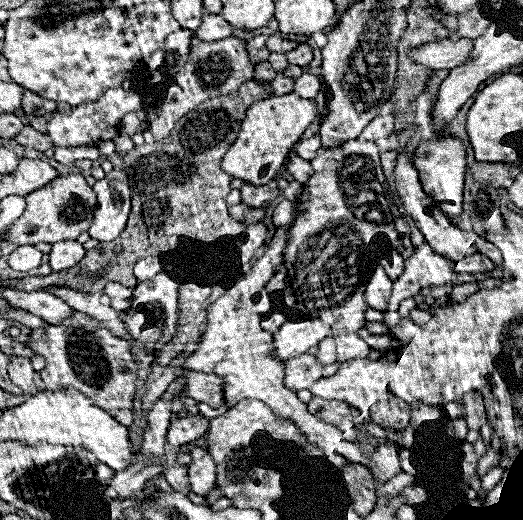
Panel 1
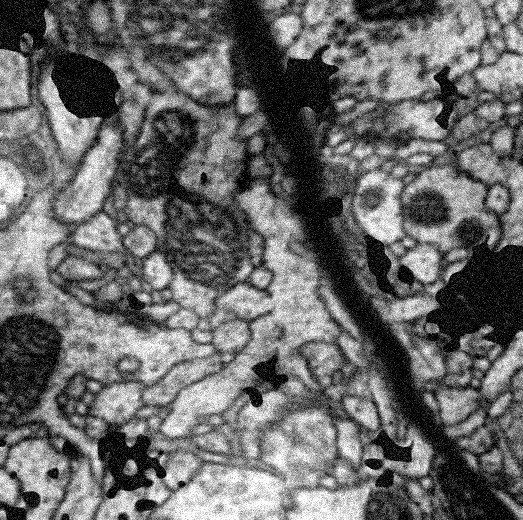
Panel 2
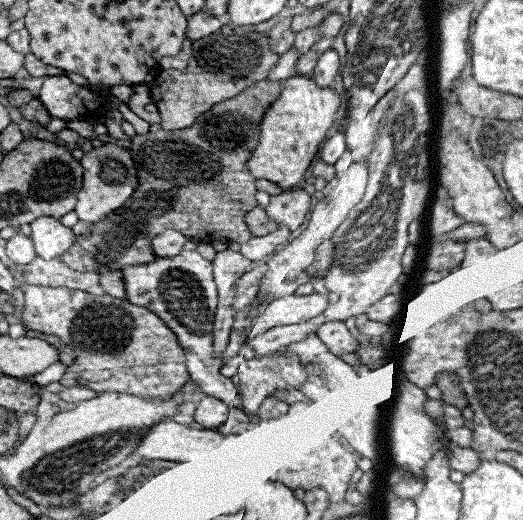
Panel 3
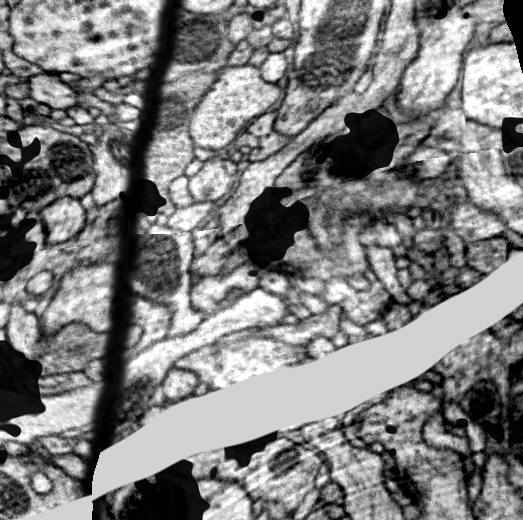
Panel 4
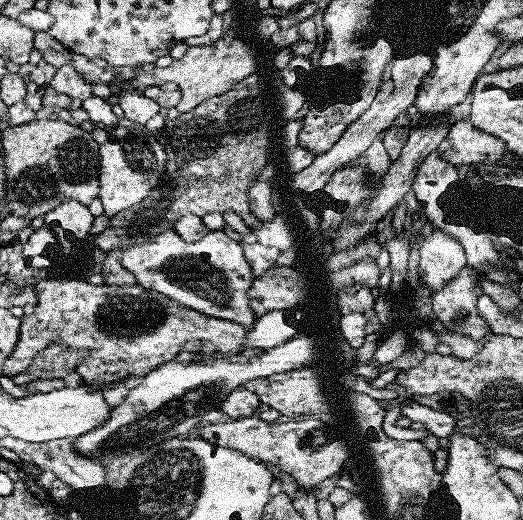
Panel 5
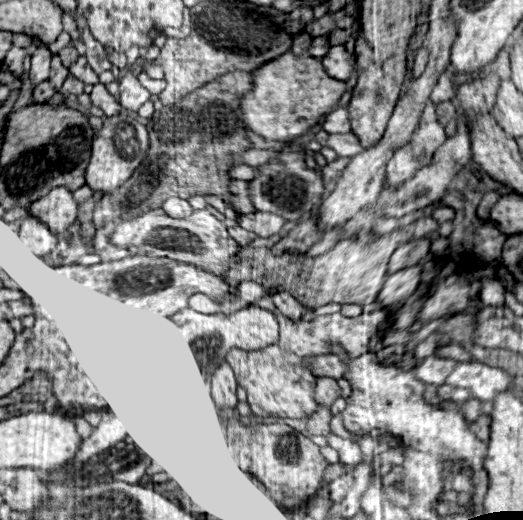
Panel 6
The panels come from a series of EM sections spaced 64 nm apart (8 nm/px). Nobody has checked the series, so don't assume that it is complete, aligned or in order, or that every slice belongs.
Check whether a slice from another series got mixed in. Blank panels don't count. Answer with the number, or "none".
none

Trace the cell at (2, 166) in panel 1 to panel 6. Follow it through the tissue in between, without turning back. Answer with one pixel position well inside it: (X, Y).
(42, 58)

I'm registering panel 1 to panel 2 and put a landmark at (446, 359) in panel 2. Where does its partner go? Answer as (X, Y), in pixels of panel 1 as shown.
(23, 326)

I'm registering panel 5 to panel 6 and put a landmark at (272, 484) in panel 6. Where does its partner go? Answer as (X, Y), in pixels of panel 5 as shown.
(291, 473)

